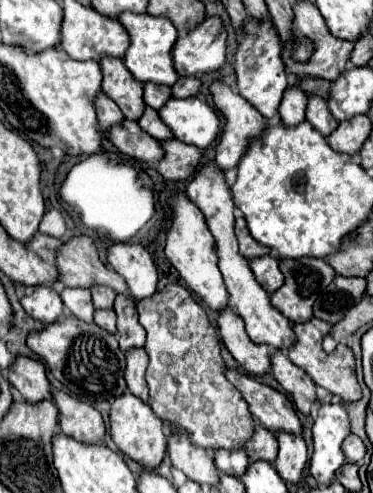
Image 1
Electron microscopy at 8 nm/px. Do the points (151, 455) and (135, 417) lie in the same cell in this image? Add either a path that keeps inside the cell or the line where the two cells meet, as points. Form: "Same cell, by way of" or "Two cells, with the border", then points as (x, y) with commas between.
Same cell, by way of (138, 436)

